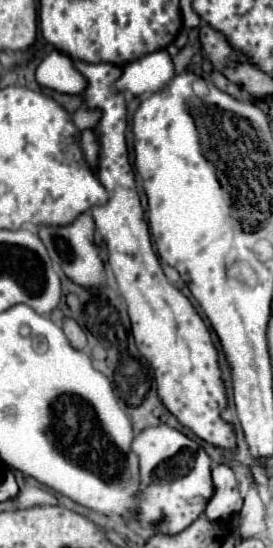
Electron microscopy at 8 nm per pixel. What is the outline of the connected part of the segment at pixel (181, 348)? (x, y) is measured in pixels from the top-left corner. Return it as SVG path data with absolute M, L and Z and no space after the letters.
M75 61L75 67L89 81L83 93L85 105L89 109L103 111L101 121L95 127L95 133L101 143L97 177L111 197L105 205L93 207L91 215L95 219L97 231L107 243L109 265L115 273L119 291L127 301L131 331L137 349L147 359L153 371L157 395L163 407L173 417L177 417L177 421L183 427L191 429L199 439L219 449L235 453L237 451L235 427L221 417L221 413L227 409L229 397L221 377L223 373L219 369L219 353L211 341L211 333L201 315L191 305L191 301L167 281L149 239L149 227L145 223L145 213L139 201L135 173L129 163L129 151L125 139L127 131L125 97L115 87L115 79L119 79L123 71L121 67L109 63L93 65Z

